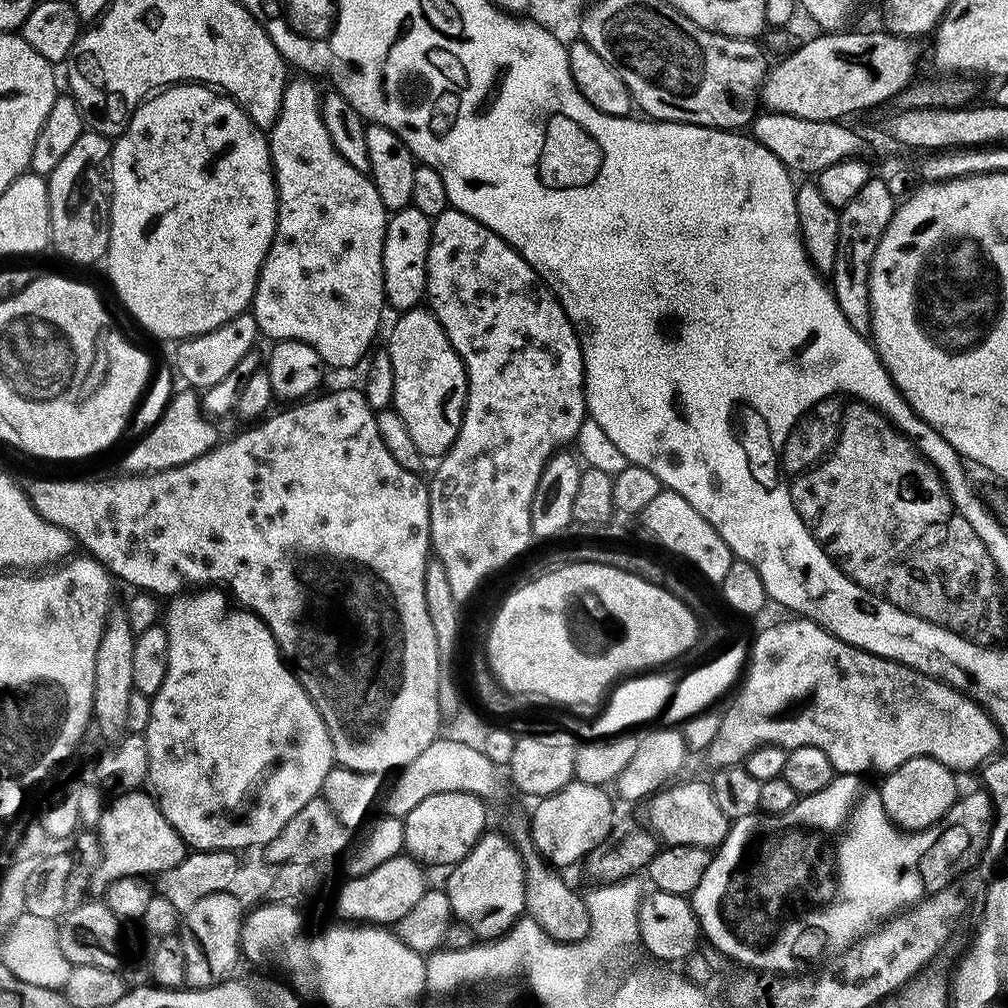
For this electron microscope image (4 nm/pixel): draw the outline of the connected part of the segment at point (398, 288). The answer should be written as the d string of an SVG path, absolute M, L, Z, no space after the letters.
M414 207L403 208L401 212L393 212L388 217L384 249L382 250L382 266L384 267L384 299L389 309L407 310L417 307L425 299L428 290L428 251L432 241L432 220L422 210Z

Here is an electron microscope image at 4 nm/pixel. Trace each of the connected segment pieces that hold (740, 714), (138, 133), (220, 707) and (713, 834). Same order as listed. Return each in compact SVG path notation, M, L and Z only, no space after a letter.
M807 618L788 619L792 620L784 620L781 624L772 624L769 628L762 629L757 634L756 641L751 641L746 671L735 689L735 692L737 691L736 697L733 698L732 705L728 709L723 709L720 725L718 726L718 738L714 738L714 742L706 749L706 756L712 759L713 765L711 767L713 769L719 770L743 765L749 754L759 748L771 746L773 748L791 750L798 746L818 746L818 750L823 750L826 753L826 758L830 758L833 769L845 776L864 778L863 776L867 772L877 772L877 777L883 778L889 772L898 770L898 766L910 762L910 758L937 760L942 762L942 766L946 766L954 774L961 774L960 772L968 772L971 768L977 767L976 769L979 769L1001 751L1000 739L1002 739L1002 733L1000 727L993 722L990 713L983 706L976 703L971 696L967 696L964 692L959 692L957 688L951 688L948 684L943 684L941 680L935 680L933 676L922 674L910 666L899 664L893 660L870 654L861 648L850 646L846 642L842 642L834 634L827 632L821 624L816 624L812 620Z
M189 82L186 84L171 85L151 96L128 117L124 125L124 133L115 137L112 145L112 155L110 157L110 169L112 168L112 205L106 208L106 231L108 233L108 255L106 257L106 265L108 264L108 276L112 279L112 288L116 291L118 299L124 303L124 308L149 332L152 336L157 336L160 340L172 340L171 342L179 342L181 340L189 340L192 336L201 336L210 330L214 330L218 326L222 326L226 322L230 322L230 318L234 318L238 314L249 311L252 295L256 293L256 283L260 277L260 271L264 265L266 254L272 245L272 239L276 233L276 173L272 170L272 155L268 149L268 136L265 129L260 128L252 119L247 116L236 105L236 101L227 94L221 94L215 87Z
M200 586L189 590L173 599L166 608L166 627L168 629L168 665L166 678L162 686L150 697L149 725L142 733L146 742L148 755L148 778L151 787L156 787L168 800L173 800L184 811L186 819L192 823L192 828L212 850L256 850L260 844L268 844L271 840L279 841L284 828L312 800L323 793L324 783L330 770L336 764L334 746L330 738L330 730L326 730L326 722L322 714L318 714L318 706L306 694L301 677L291 667L288 668L286 657L266 622L256 612L234 602L227 591L216 586Z
M707 779L680 783L665 787L647 801L647 827L668 846L681 844L712 850L715 849L715 844L716 847L723 845L728 836L730 821L722 806L718 806L718 798L714 798L711 783Z

